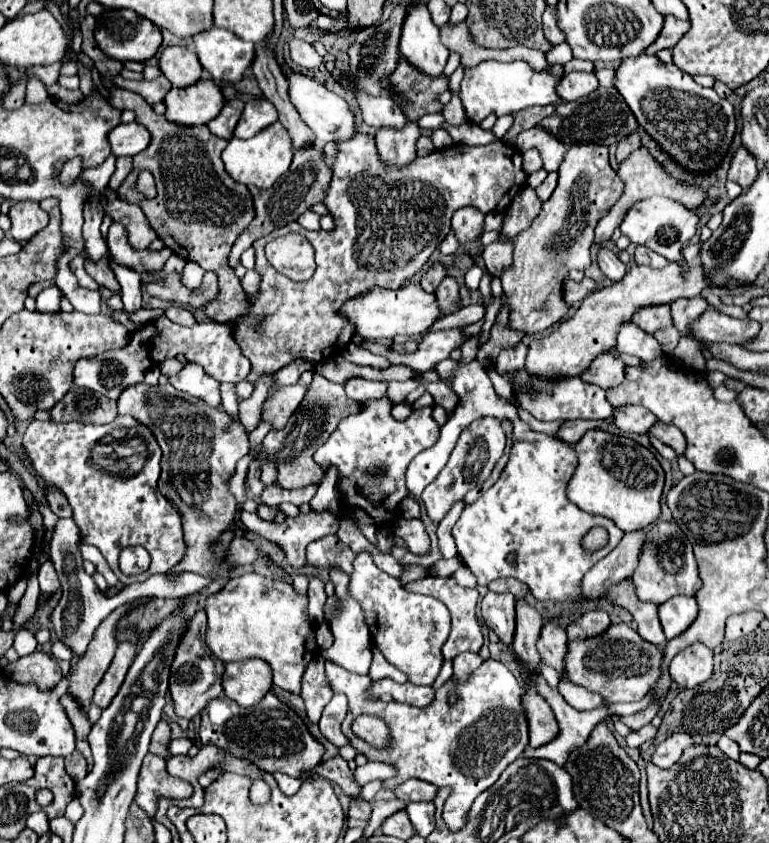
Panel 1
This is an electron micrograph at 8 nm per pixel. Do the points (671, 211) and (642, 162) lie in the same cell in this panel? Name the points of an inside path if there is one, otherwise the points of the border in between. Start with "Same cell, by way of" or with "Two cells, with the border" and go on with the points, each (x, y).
Two cells, with the border (619, 228), (634, 204), (642, 200), (652, 199), (653, 197), (668, 197), (683, 204), (690, 210), (697, 211)

